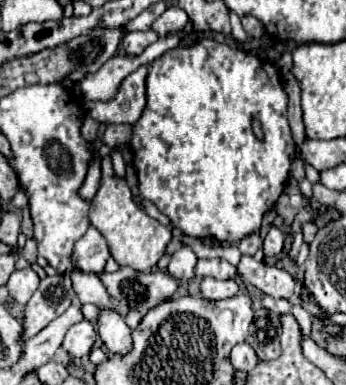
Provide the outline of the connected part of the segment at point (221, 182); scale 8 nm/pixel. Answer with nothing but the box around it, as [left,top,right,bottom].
[130,38,296,244]

